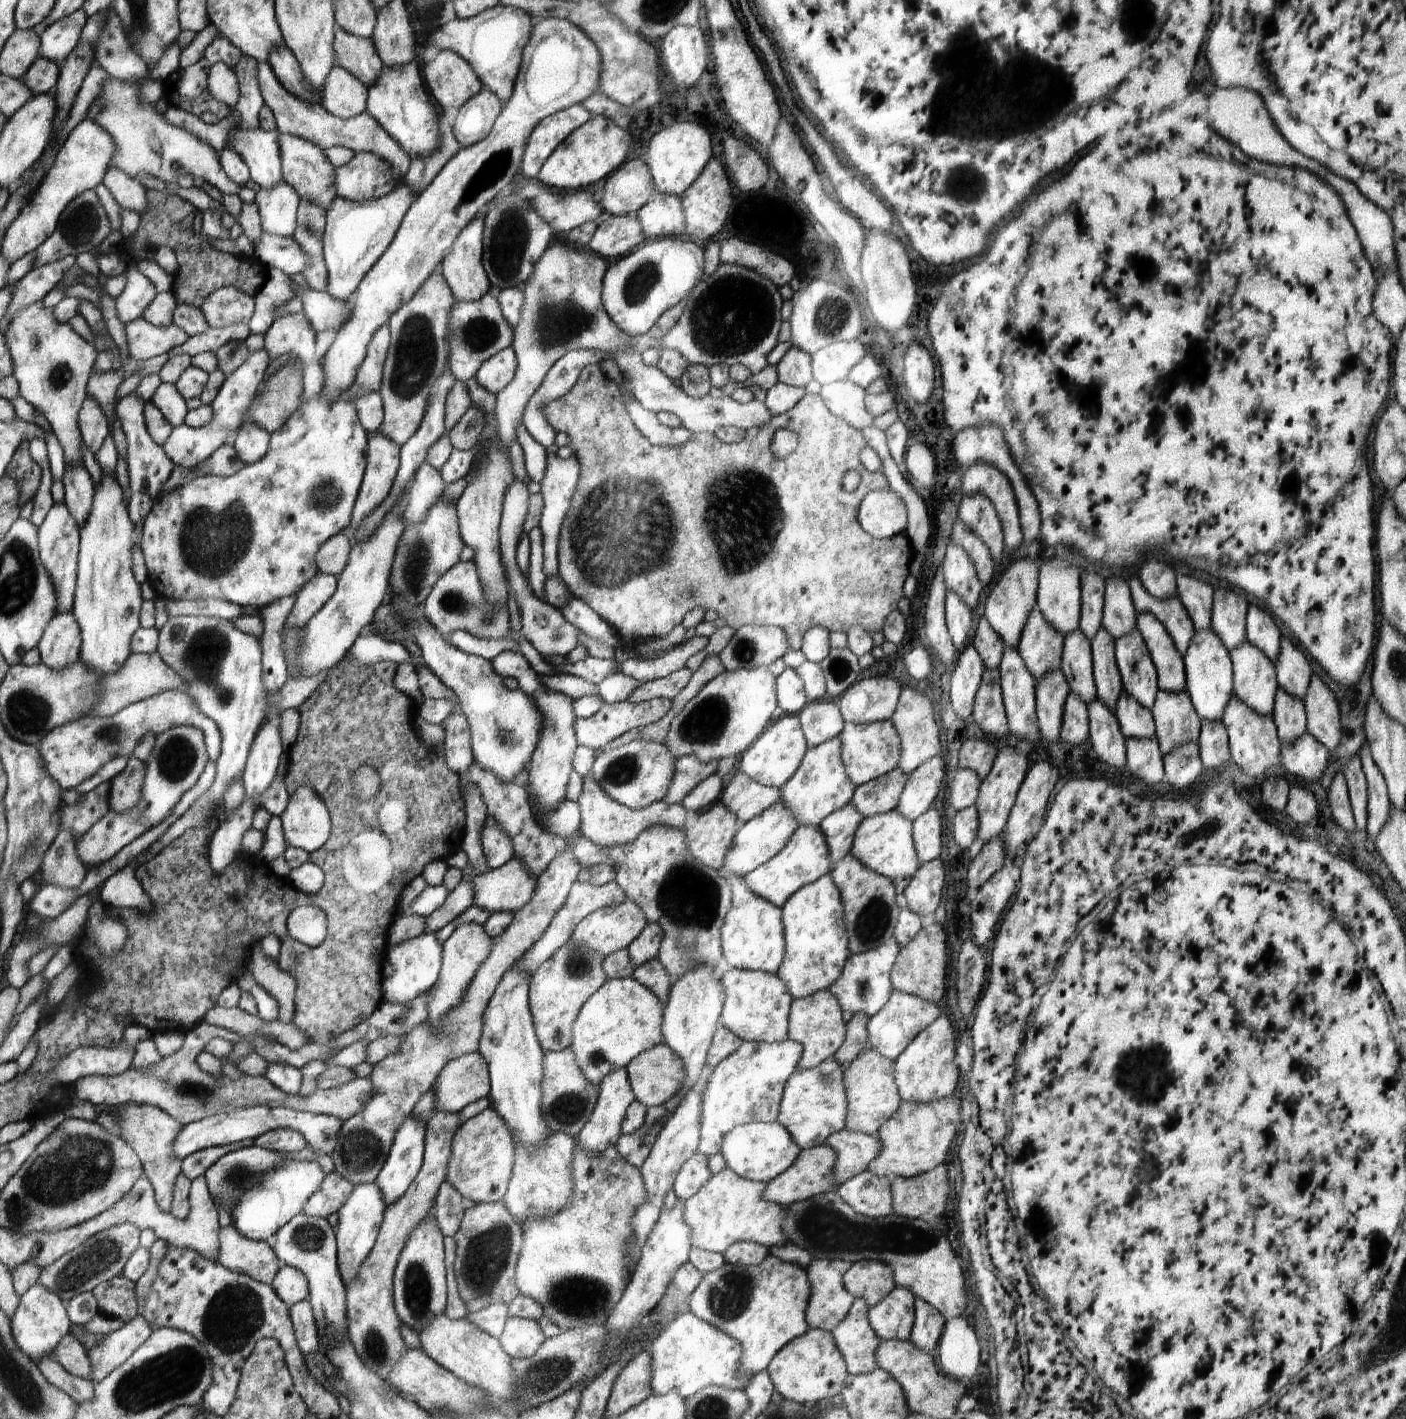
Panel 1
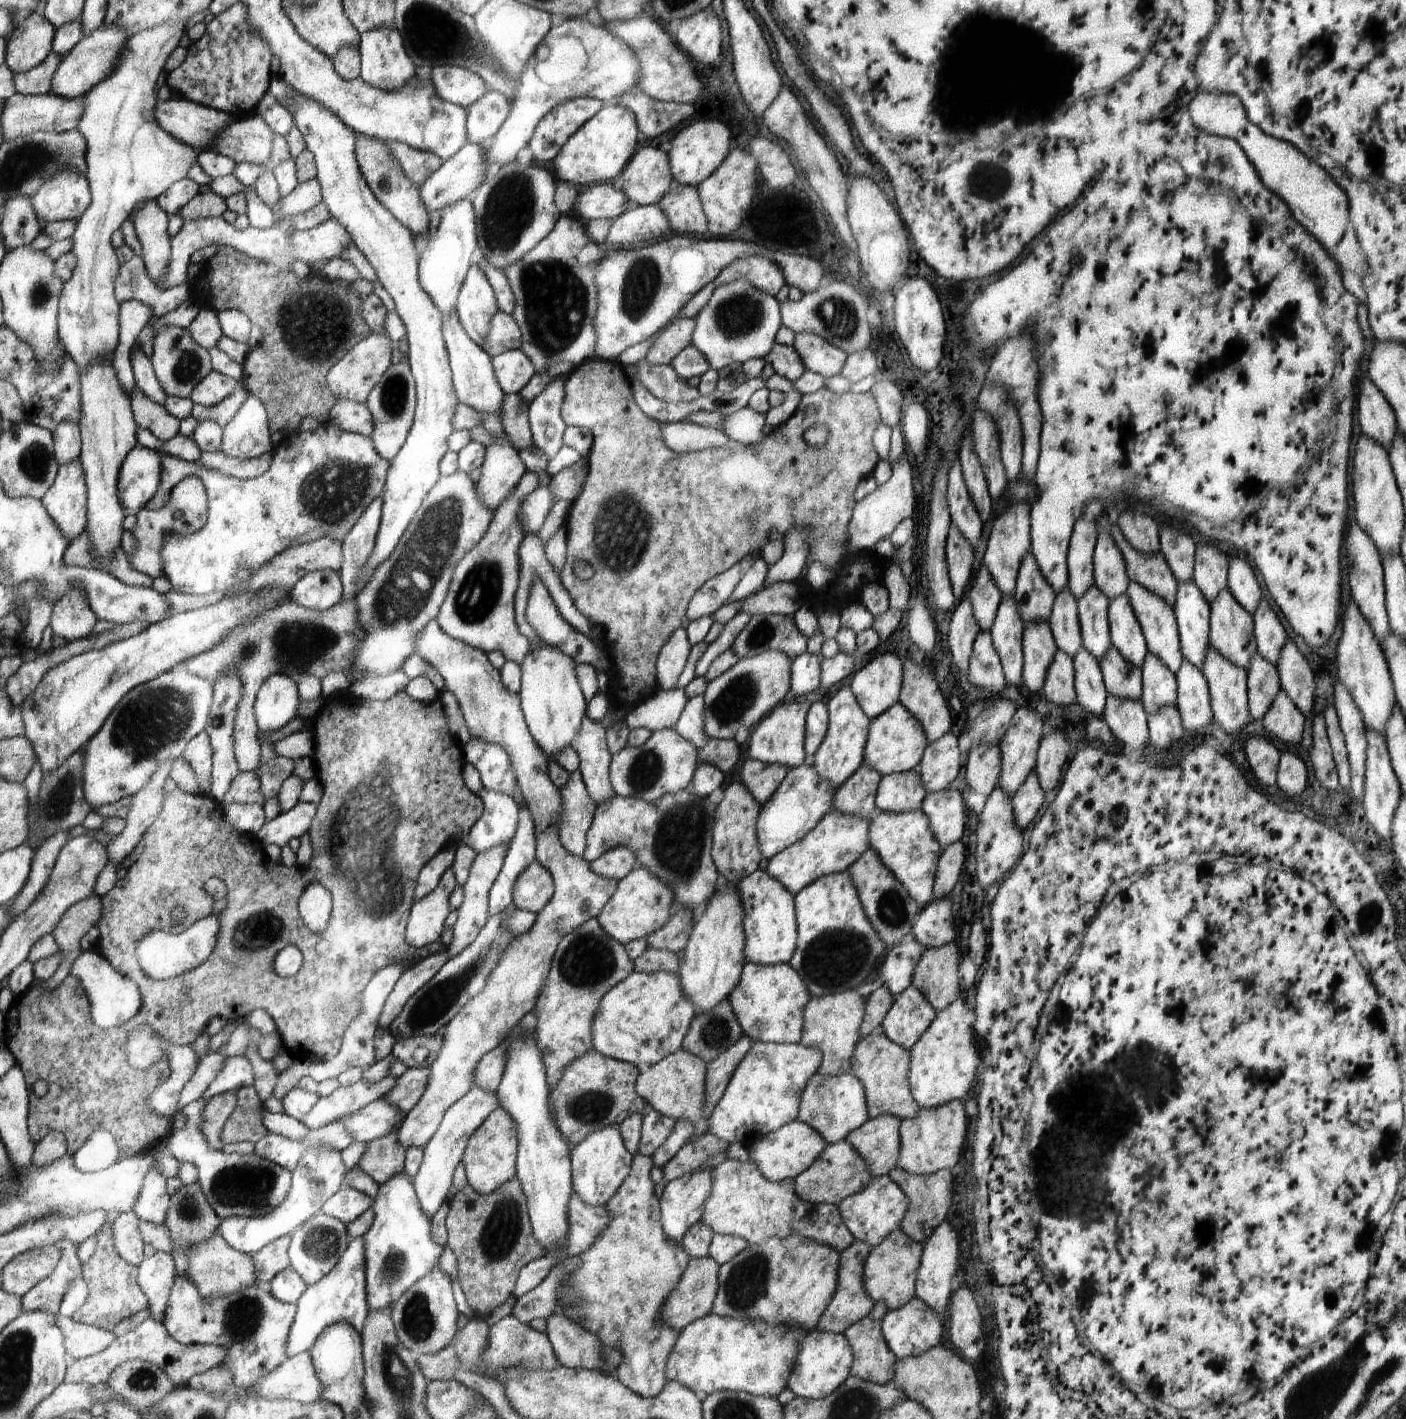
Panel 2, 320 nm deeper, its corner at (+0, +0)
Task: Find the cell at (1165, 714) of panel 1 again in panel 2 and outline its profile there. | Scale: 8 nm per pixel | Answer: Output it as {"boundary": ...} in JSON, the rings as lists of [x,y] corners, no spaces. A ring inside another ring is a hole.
{"boundary":[[[1146,653],[1141,666],[1142,694],[1139,696],[1148,715],[1177,701],[1175,674],[1155,654]]]}

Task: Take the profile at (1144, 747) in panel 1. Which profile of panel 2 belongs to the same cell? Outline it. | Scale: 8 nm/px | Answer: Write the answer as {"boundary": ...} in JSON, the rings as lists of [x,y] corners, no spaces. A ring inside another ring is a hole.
{"boundary":[[[1108,693],[1101,717],[1126,750],[1137,751],[1150,744],[1147,715],[1140,699],[1120,698]]]}

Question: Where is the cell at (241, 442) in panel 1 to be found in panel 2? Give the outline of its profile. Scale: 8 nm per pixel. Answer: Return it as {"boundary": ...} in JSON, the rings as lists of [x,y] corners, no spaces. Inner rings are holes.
{"boundary":[[[249,394],[232,420],[223,428],[218,450],[229,457],[253,459],[273,451],[270,442],[268,408],[257,396]]]}

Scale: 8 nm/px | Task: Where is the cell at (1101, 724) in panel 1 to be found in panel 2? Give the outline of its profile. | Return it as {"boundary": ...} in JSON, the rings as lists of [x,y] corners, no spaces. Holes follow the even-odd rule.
{"boundary":[[[1083,646],[1073,656],[1075,668],[1075,700],[1093,716],[1101,716],[1108,691],[1102,676],[1101,666]]]}

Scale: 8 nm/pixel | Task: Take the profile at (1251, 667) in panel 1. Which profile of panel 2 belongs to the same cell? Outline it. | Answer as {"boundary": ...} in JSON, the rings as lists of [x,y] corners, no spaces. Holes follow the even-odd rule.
{"boundary":[[[1224,587],[1221,593],[1218,593],[1217,597],[1214,597],[1209,602],[1209,607],[1209,644],[1226,660],[1229,660],[1247,672],[1250,659],[1257,653],[1253,616],[1242,608],[1242,605],[1237,602],[1228,587]]]}

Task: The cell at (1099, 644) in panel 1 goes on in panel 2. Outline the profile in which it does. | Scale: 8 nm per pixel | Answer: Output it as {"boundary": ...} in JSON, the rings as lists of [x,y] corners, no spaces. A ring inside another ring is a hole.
{"boundary":[[[1095,584],[1085,590],[1077,600],[1082,646],[1087,648],[1098,662],[1112,647],[1108,620],[1109,606],[1109,598]]]}

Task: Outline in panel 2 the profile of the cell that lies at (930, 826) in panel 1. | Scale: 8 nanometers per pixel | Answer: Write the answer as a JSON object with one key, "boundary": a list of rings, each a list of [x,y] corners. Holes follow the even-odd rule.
{"boundary":[[[942,789],[928,792],[922,811],[929,818],[931,831],[942,848],[960,841],[966,828],[966,804],[960,792]]]}

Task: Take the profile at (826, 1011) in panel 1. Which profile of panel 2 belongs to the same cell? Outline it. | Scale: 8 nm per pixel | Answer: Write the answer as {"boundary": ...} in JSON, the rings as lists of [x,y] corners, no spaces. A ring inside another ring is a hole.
{"boundary":[[[856,990],[814,997],[805,1012],[805,1037],[802,1044],[818,1049],[823,1054],[821,1075],[840,1076],[852,1073],[852,1057],[856,1043],[861,1038],[861,1025],[865,1020],[866,998]]]}

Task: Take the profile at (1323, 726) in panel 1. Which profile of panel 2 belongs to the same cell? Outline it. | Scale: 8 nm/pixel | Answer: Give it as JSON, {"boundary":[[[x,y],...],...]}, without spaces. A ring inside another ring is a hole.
{"boundary":[[[1292,639],[1282,645],[1277,665],[1281,689],[1288,694],[1307,720],[1314,714],[1315,678],[1305,656],[1298,651]]]}

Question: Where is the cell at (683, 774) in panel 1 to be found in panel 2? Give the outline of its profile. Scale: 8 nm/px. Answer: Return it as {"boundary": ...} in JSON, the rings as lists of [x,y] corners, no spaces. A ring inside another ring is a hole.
{"boundary":[[[711,738],[697,752],[697,759],[699,764],[713,764],[726,774],[740,760],[740,748],[734,739]]]}

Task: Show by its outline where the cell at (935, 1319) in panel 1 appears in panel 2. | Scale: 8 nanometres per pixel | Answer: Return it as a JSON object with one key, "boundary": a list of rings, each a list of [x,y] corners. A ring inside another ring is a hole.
{"boundary":[[[944,1221],[937,1226],[936,1232],[924,1244],[924,1255],[921,1257],[921,1266],[917,1274],[916,1296],[935,1311],[944,1313],[948,1302],[951,1302],[952,1278],[958,1270],[958,1252],[960,1252],[958,1250],[958,1234],[952,1228],[952,1224]]]}

